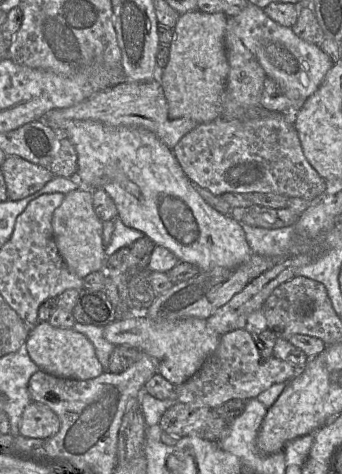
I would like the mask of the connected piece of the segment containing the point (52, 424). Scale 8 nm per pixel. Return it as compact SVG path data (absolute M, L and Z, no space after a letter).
M32 401L22 413L19 432L27 438L48 439L57 434L60 426L60 419L52 409Z

